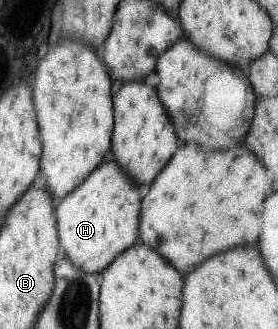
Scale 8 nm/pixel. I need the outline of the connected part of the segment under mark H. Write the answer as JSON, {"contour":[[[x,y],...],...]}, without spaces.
{"contour":[[[110,151],[104,163],[100,163],[55,209],[60,240],[58,259],[68,259],[90,275],[104,273],[118,255],[140,241],[141,203],[140,186],[118,167]]]}

